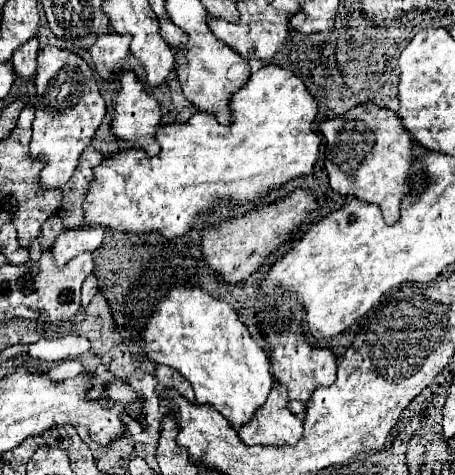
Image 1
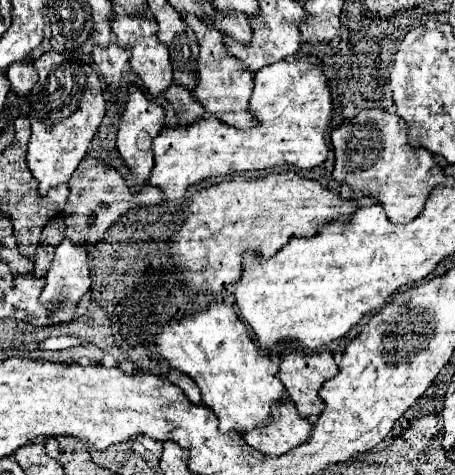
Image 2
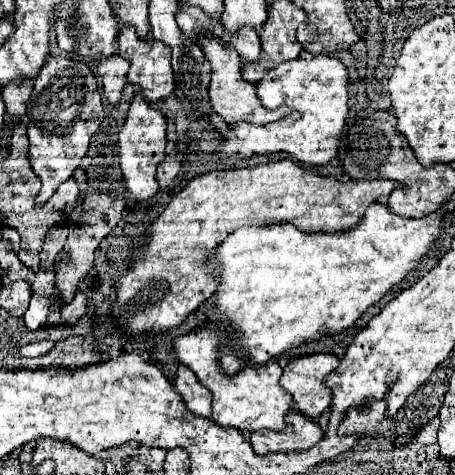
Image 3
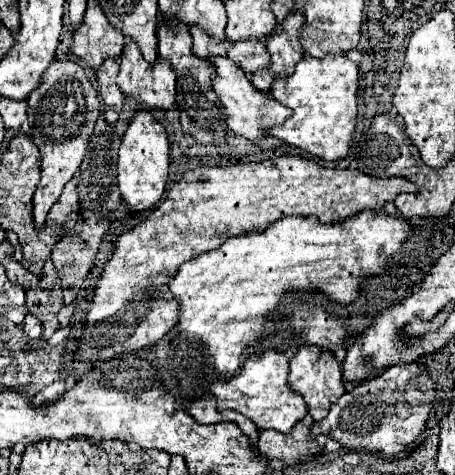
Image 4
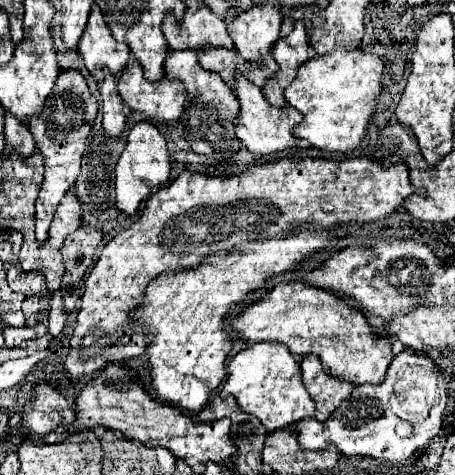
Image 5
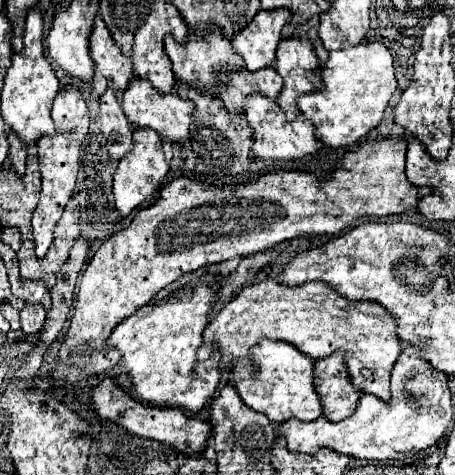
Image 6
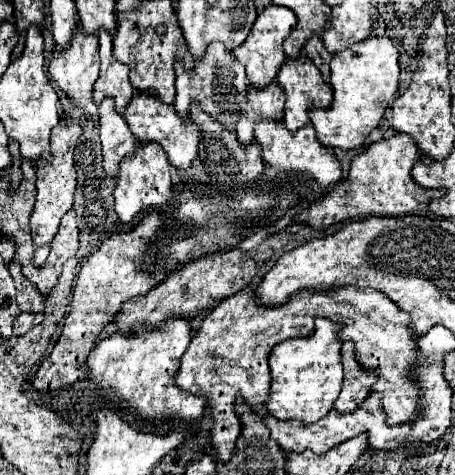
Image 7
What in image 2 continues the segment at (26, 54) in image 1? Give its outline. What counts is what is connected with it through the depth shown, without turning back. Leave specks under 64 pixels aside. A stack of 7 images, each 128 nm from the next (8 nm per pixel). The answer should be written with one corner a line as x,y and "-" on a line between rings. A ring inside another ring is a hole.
16,62
12,64
12,68
8,68
6,78
10,80
10,88
16,96
28,96
28,92
32,90
32,86
36,84
38,76
36,70
32,66
32,62

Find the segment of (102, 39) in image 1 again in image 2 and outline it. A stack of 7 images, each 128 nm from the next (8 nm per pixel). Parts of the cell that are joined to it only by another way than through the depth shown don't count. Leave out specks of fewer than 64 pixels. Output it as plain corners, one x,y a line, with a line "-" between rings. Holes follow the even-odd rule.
110,44
106,48
96,46
92,56
94,56
96,66
102,68
102,76
106,78
108,88
118,88
122,72
124,72
124,68
128,64
128,58
130,58
128,48
120,48
116,44

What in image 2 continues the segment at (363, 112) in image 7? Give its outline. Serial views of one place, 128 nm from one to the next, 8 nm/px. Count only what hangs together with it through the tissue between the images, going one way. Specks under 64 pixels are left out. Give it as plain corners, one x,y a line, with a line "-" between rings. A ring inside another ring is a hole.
284,58
268,64
254,76
254,92
250,110
260,120
260,126
238,130
214,118
200,120
184,130
162,130
152,144
154,170
148,184
164,190
168,212
176,212
182,204
184,190
204,178
224,176
234,172
264,170
272,166
296,166
310,170
328,158
328,132
334,114
334,100
326,74
316,64

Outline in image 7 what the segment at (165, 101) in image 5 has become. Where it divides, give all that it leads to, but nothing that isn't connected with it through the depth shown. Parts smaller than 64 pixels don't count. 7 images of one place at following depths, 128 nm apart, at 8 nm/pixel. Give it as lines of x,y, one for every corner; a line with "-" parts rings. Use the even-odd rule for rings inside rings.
136,92
132,102
128,104
126,112
124,112
126,124
130,126
132,134
142,142
158,142
164,152
168,154
170,162
174,168
178,170
190,170
192,162
198,158
198,146
200,146
200,132
196,128
196,124
192,122
184,122
178,118
174,106
168,106
160,100
156,100
154,96
150,96
148,92

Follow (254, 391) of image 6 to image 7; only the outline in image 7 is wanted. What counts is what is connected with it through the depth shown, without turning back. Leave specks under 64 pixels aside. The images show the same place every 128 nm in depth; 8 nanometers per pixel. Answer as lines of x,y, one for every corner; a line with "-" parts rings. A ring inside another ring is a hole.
328,318
314,320
314,332
306,338
290,338
278,344
270,352
272,388
266,402
266,412
278,420
300,420
312,424
324,418
342,388
342,364
340,364
340,330
344,324
336,324

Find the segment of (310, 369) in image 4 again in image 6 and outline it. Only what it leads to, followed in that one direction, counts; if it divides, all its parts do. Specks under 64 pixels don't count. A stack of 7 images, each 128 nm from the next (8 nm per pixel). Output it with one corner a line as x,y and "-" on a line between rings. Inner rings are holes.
344,350
316,360
316,386
322,398
324,416
328,420
348,418
360,400
360,392
354,388
344,362

